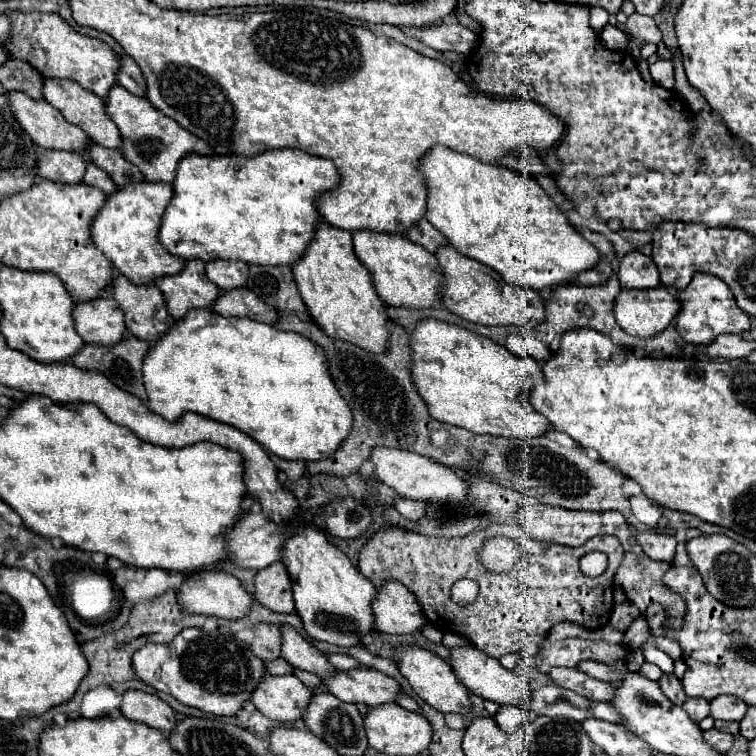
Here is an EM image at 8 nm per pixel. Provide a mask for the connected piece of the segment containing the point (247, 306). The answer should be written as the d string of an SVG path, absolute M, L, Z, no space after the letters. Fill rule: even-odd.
M233 288L233 290L221 290L217 300L211 306L215 312L221 316L237 316L237 318L251 318L251 320L261 320L267 324L273 324L277 320L277 310L269 308L265 310L265 304L253 296L247 288ZM253 316L265 316L267 318L253 318Z

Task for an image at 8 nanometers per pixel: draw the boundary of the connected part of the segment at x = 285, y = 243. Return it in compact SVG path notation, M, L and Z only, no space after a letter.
M273 148L257 156L201 156L187 154L179 166L173 180L173 198L165 208L159 242L177 258L201 258L203 262L223 258L241 260L247 264L279 266L293 264L313 238L313 228L317 224L315 196L335 188L339 174L331 160L309 156L303 150Z

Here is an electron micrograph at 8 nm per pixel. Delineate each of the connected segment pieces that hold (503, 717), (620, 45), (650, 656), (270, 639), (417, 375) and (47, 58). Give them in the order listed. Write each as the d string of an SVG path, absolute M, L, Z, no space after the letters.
M501 706L501 710L495 714L495 722L503 732L515 732L527 722L527 716L519 706Z
M607 24L603 30L601 30L601 40L603 44L609 48L609 50L625 50L627 48L627 40L625 40L625 34L617 28L617 26L611 26Z
M649 636L649 640L641 646L641 650L645 652L645 660L647 662L653 662L653 664L657 664L663 672L671 672L673 674L673 660L665 654L665 652L661 652L661 650L657 650L655 646L653 646L653 636Z
M257 624L255 628L255 640L251 642L251 650L261 660L275 660L279 658L279 628L275 624Z
M425 318L415 326L415 330L411 332L411 380L417 394L423 398L431 418L465 428L473 434L535 438L551 428L549 422L545 422L545 418L525 402L529 388L533 388L533 384L541 380L541 366L533 358L511 354L501 344L461 326L453 326L435 318Z
M7 10L5 16L11 20L11 32L3 44L9 58L31 64L45 78L69 78L79 82L85 90L105 98L115 82L117 54L101 40L81 36L73 32L69 24L53 12L19 12Z

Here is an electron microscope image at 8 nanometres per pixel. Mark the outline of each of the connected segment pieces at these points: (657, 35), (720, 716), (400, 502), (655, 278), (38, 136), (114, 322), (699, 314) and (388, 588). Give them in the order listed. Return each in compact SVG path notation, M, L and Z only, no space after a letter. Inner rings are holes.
M631 14L627 18L627 22L623 24L623 28L637 40L637 42L653 42L653 44L659 44L661 42L661 32L659 28L655 26L653 18L651 16L643 16L643 14Z
M717 696L711 702L711 716L715 720L741 720L747 712L747 704L735 696Z
M395 498L393 506L409 520L419 520L421 516L425 516L425 502L413 502L409 498Z
M637 250L619 260L617 278L623 288L657 288L661 282L655 262Z
M7 92L5 96L9 100L7 106L9 106L11 114L15 116L15 120L19 122L19 126L31 136L31 140L37 146L41 146L41 148L53 148L53 150L81 152L89 144L89 136L85 136L85 132L81 132L81 128L65 122L65 118L57 112L57 108L53 108L45 100L31 100L25 92Z
M113 298L77 302L73 306L73 324L83 342L91 344L117 344L125 330L123 312Z
M695 272L689 286L679 290L679 302L681 310L675 316L675 328L677 334L689 344L709 344L717 334L739 334L743 330L749 330L749 316L737 306L729 288L713 274Z
M387 580L381 588L377 588L371 610L375 618L375 628L379 632L409 634L417 632L427 622L413 594L397 580Z

